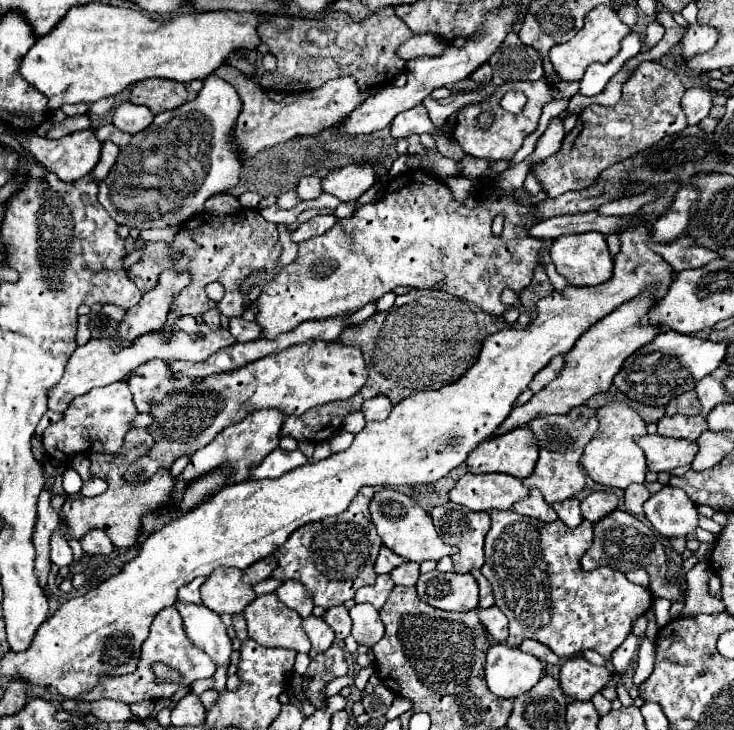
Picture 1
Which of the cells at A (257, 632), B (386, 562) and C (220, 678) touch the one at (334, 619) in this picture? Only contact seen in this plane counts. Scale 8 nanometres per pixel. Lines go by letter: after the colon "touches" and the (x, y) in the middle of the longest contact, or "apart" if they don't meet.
A: apart
B: apart
C: apart

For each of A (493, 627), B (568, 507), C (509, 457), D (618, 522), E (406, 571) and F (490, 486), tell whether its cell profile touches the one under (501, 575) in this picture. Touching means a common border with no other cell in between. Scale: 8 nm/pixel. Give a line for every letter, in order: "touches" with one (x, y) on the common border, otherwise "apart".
A: touches (506, 618)
B: touches (569, 526)
C: apart
D: touches (599, 566)
E: apart
F: touches (500, 509)

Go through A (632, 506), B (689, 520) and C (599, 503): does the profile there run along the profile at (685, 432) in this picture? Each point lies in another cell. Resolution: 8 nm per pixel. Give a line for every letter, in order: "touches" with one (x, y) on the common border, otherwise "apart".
A: apart
B: apart
C: apart

